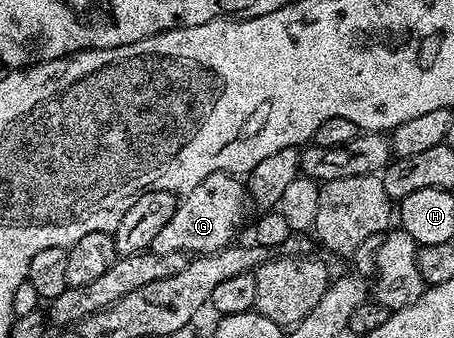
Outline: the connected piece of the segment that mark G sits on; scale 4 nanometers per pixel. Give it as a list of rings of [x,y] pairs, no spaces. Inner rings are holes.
[[[226,170],[210,172],[198,188],[177,201],[174,216],[170,216],[164,227],[158,228],[158,236],[154,236],[150,247],[151,253],[182,252],[189,256],[207,256],[224,249],[235,239],[232,237],[244,218],[244,202],[246,206],[246,186],[237,175]]]

